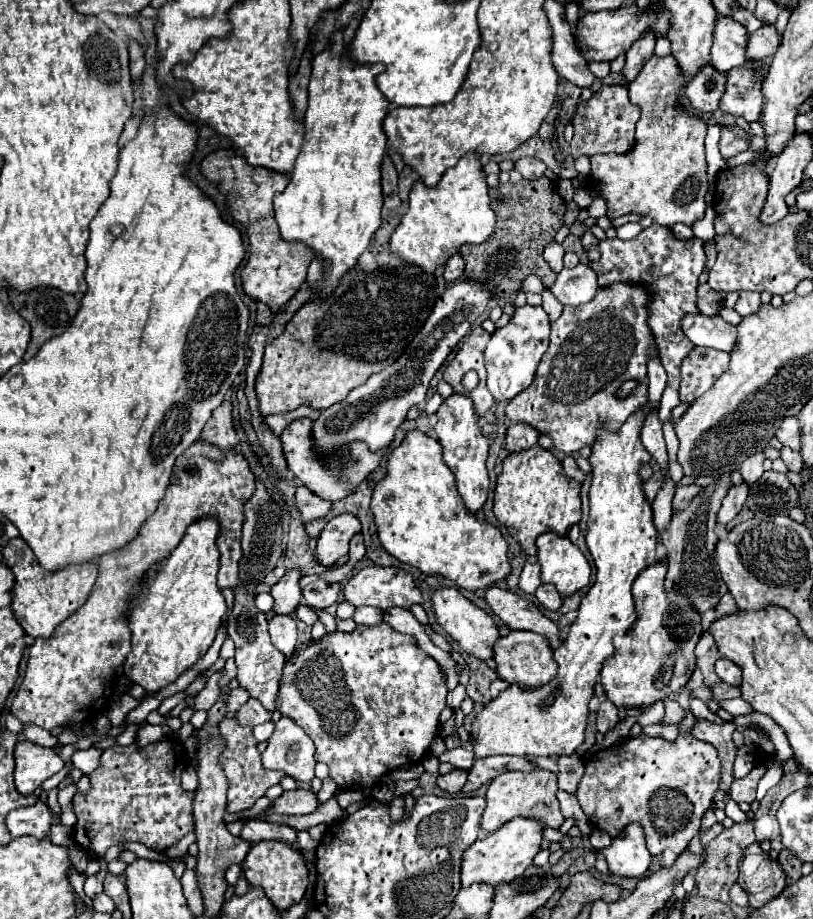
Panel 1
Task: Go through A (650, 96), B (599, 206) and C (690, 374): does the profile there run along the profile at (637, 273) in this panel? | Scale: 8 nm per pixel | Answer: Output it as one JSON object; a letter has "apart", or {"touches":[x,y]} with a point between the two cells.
{"A":{"touches":[661,225]},"B":"apart","C":{"touches":[680,373]}}

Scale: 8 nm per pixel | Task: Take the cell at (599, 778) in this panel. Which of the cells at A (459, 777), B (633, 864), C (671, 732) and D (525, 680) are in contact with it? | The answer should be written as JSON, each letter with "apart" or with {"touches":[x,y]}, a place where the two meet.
{"A":"apart","B":{"touches":[644,836]},"C":{"touches":[660,737]},"D":"apart"}

